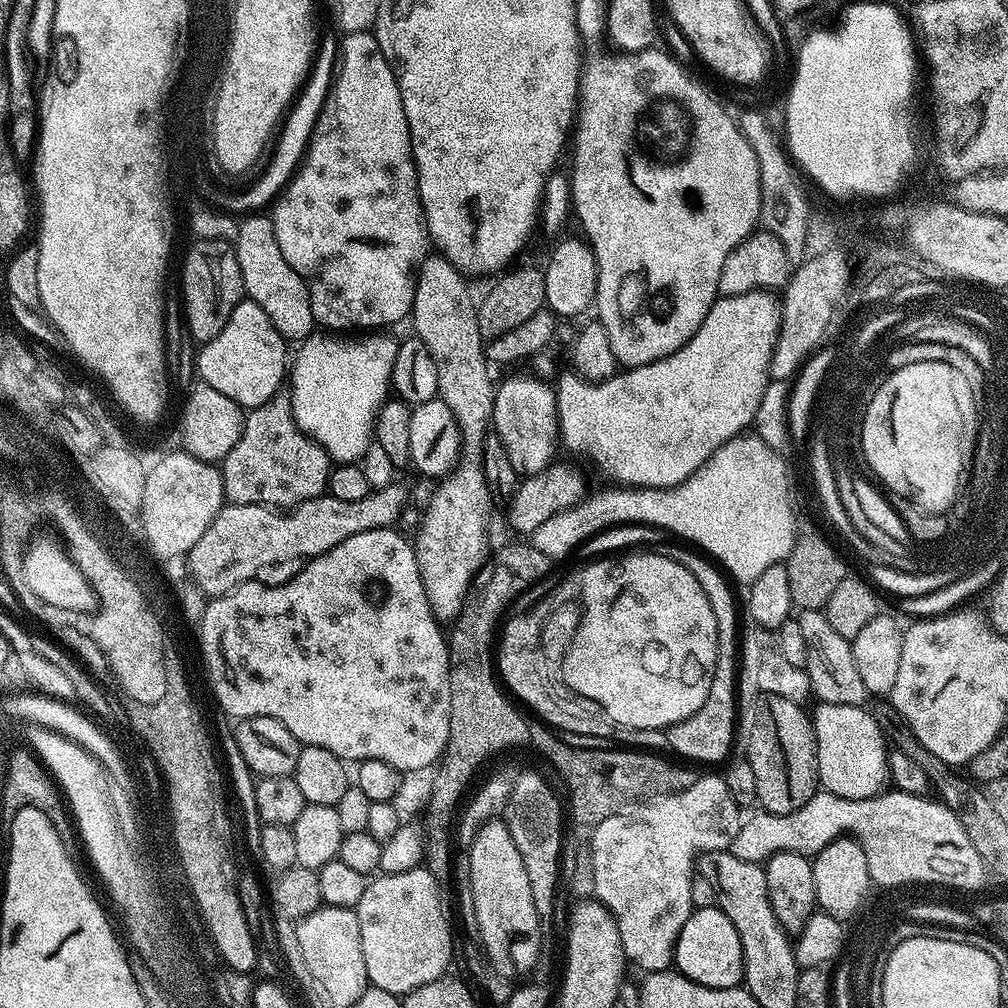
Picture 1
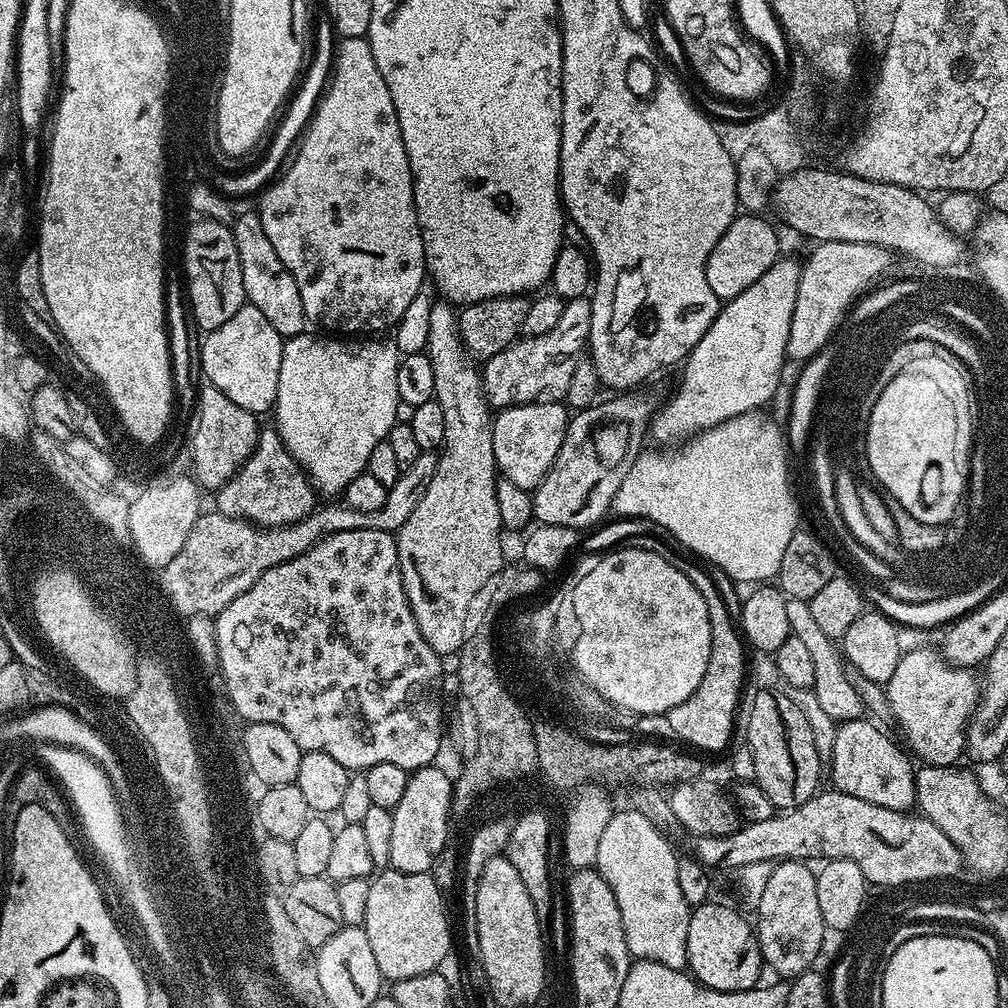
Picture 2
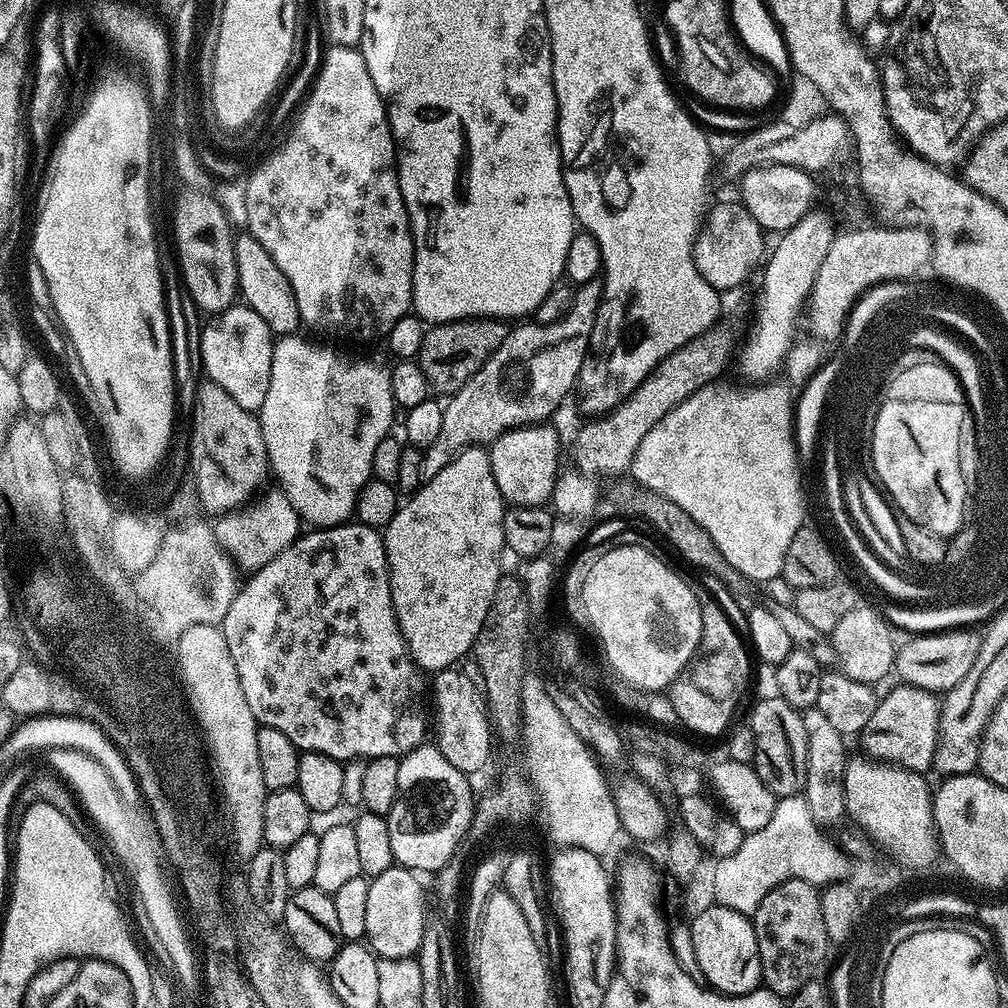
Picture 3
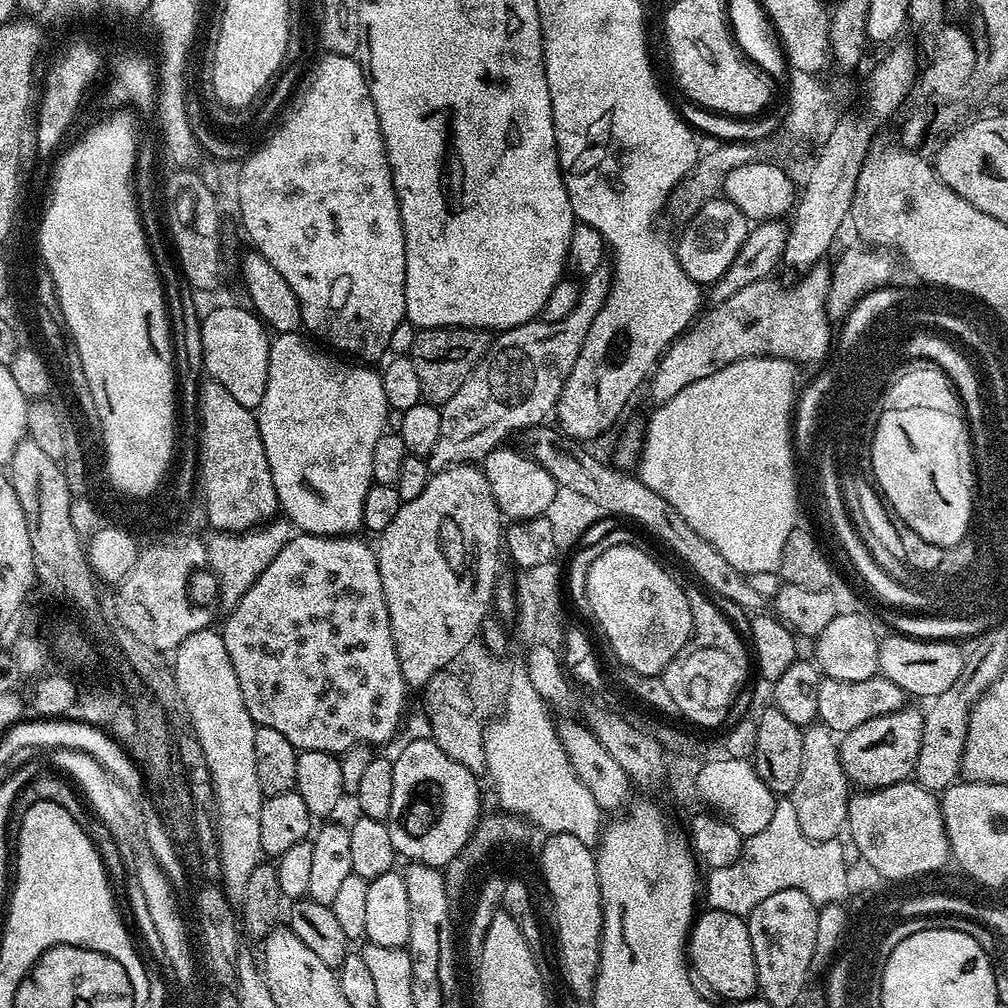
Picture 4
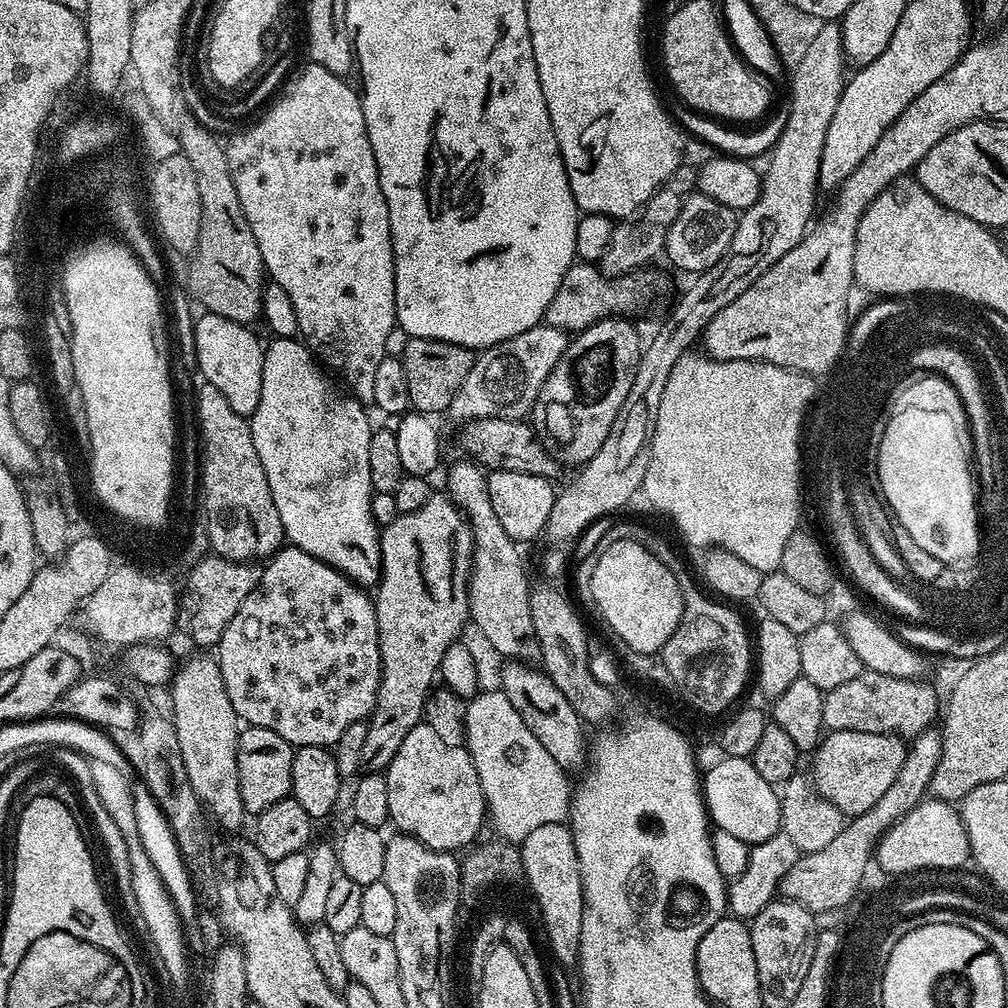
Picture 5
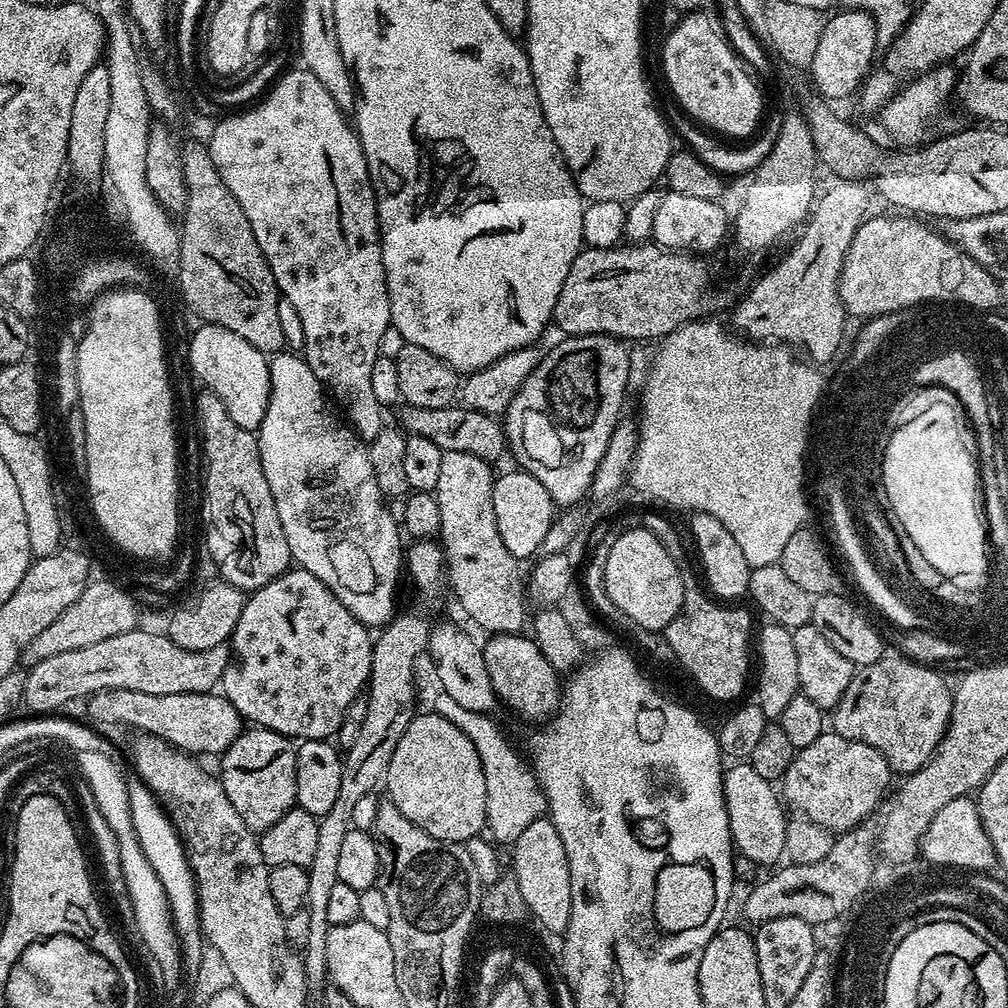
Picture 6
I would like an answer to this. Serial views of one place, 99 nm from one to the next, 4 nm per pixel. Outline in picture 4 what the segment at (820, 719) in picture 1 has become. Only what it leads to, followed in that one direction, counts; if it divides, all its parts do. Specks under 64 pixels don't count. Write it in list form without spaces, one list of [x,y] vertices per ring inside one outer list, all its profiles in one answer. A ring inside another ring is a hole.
[[[911,779],[885,788],[857,791],[848,801],[846,832],[849,837],[855,838],[856,844],[860,844],[868,860],[880,868],[880,871],[888,873],[888,876],[904,876],[920,872],[921,869],[935,868],[944,860],[944,854],[950,850],[937,793],[926,790]]]

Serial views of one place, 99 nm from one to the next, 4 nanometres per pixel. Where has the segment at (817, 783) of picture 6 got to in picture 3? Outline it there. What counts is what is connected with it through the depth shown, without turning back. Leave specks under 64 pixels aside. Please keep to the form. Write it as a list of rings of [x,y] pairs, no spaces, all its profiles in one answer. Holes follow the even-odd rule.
[[[903,682],[897,683],[897,688],[892,688],[889,690],[885,696],[882,696],[882,699],[877,703],[876,709],[874,710],[874,714],[870,718],[870,722],[864,728],[862,733],[862,739],[864,739],[864,744],[869,753],[873,757],[881,758],[886,761],[889,761],[894,764],[901,764],[904,768],[909,768],[911,772],[919,772],[921,774],[927,773],[927,768],[931,769],[933,765],[936,763],[936,748],[940,742],[940,707],[942,705],[942,700],[939,695],[935,692],[927,692],[925,688],[915,688],[913,684],[905,684]]]

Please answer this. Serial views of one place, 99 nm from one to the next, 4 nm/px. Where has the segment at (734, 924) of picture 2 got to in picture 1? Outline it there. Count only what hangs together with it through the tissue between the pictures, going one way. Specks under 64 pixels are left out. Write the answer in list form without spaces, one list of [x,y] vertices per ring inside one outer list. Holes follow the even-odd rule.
[[[698,908],[686,918],[686,926],[682,926],[682,934],[678,934],[674,968],[687,980],[707,988],[735,988],[743,981],[742,942],[738,930],[734,930],[734,922],[726,918],[721,908]]]

